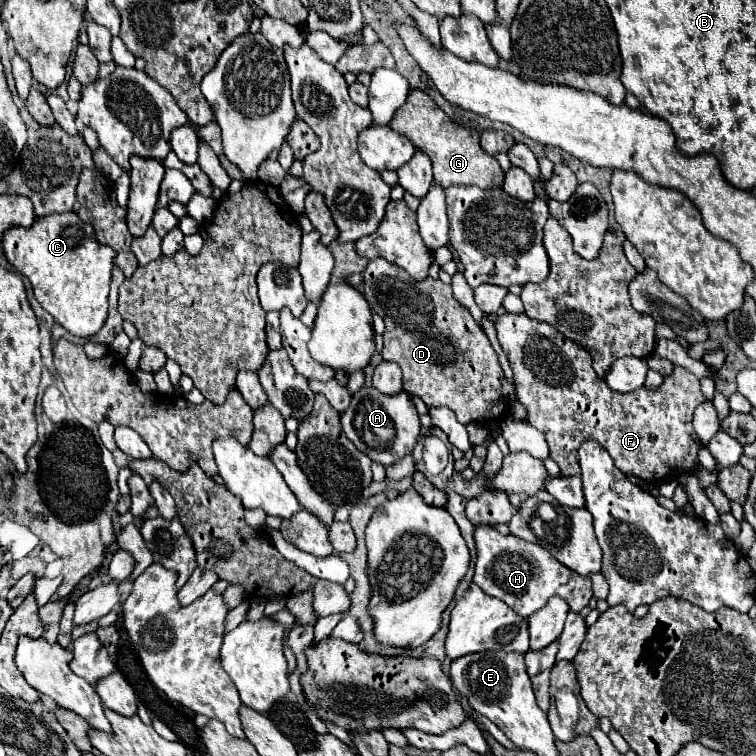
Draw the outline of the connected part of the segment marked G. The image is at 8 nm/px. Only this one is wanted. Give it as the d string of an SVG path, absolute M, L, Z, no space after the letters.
M412 89L404 107L400 107L392 117L390 127L406 135L416 145L416 149L424 151L430 157L434 169L434 181L440 187L444 189L450 185L476 185L480 189L502 187L504 171L500 169L498 161L492 155L482 151L478 131L460 127L458 123L450 121L428 93Z

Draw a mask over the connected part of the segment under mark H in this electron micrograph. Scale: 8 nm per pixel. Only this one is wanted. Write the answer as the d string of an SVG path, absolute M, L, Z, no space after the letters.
M480 525L474 531L476 541L476 573L474 583L488 595L502 599L518 615L530 617L534 611L542 609L552 595L566 599L574 613L580 613L592 599L590 579L576 575L562 563L556 561L552 553L536 543L528 543L516 535L500 535L490 525Z

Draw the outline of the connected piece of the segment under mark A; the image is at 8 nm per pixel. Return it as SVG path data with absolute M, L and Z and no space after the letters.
M362 387L358 393L354 393L350 407L342 415L342 427L346 437L360 451L364 451L364 455L382 465L392 465L400 461L404 455L412 453L420 435L420 419L408 393L402 391L390 397L376 391L374 387Z

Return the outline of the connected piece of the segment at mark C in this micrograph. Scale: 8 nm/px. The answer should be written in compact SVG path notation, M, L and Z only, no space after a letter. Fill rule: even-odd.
M54 213L48 217L38 217L30 229L8 229L2 239L4 255L10 265L24 275L34 289L36 301L72 335L76 337L92 337L100 331L106 321L108 309L108 291L110 291L110 273L114 265L114 251L102 243L98 243L94 229L80 221L76 213Z

